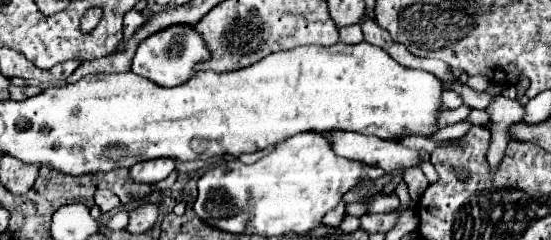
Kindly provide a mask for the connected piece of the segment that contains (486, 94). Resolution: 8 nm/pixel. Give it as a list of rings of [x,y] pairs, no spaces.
[[[491,81],[489,87],[487,87],[483,93],[473,91],[473,89],[469,89],[467,85],[459,85],[459,83],[445,83],[443,87],[457,91],[457,93],[463,97],[463,103],[465,103],[465,105],[469,105],[471,109],[481,109],[481,111],[487,109],[489,103],[491,103],[491,99],[503,91],[503,85],[495,85],[495,81]]]

